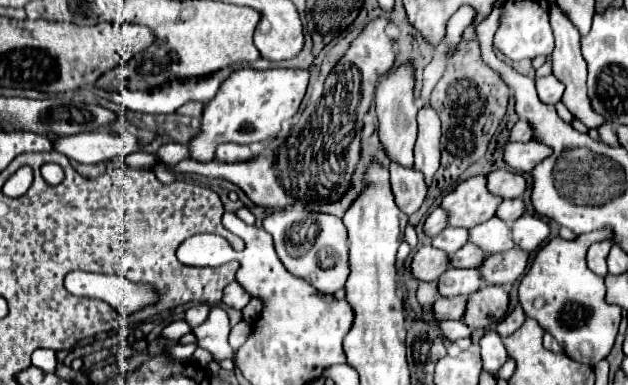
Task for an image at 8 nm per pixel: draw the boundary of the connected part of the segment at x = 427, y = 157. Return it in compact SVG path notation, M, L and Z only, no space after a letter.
M431 107L419 109L419 137L415 143L415 165L413 169L423 173L425 183L431 185L435 171L441 161L441 121Z

